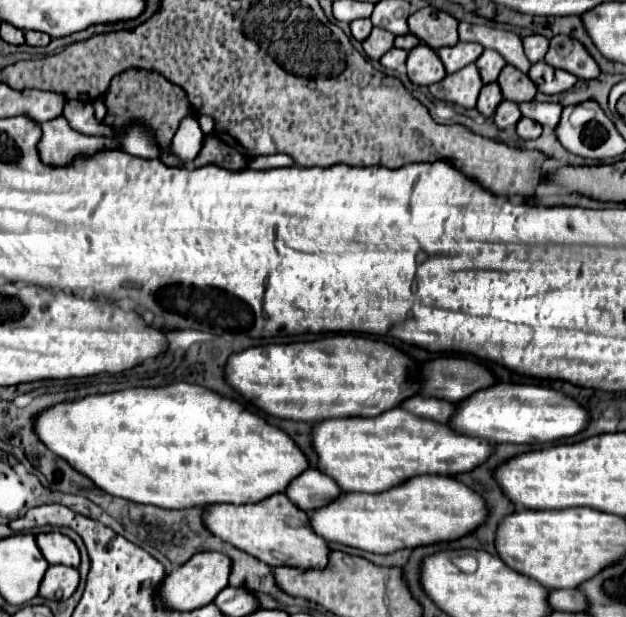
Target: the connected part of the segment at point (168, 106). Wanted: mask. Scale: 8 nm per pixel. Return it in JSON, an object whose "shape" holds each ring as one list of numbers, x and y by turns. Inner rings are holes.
{"shape":[[127,69,125,73,115,75,113,83,109,85,109,91,105,93,105,105,107,105,107,115,105,115,107,125,123,129,129,121,139,119,155,131,157,141,163,147,171,141,179,123,185,117,193,115,193,107,187,101,187,93,179,89,179,85,167,81,161,73,155,71,149,73,145,69],[149,75,151,75,151,87,149,87]]}

